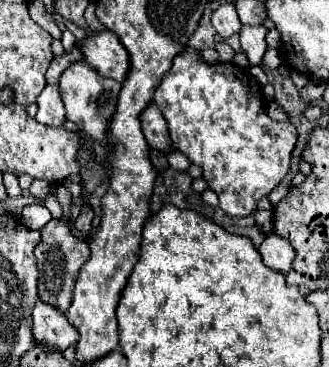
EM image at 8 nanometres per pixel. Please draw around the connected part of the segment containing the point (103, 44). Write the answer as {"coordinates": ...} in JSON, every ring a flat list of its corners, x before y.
{"coordinates":[[101,31,85,37,79,45,83,49,85,61,89,61,97,73,119,83,125,81,129,71,129,53,113,31]]}

